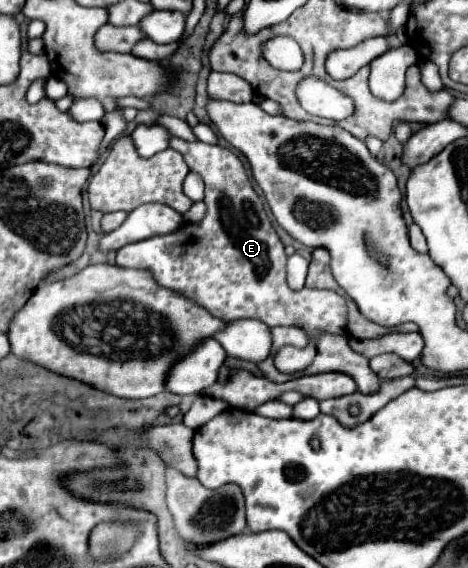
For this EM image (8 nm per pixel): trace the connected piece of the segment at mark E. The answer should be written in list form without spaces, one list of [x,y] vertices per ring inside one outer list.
[[[172,138],[170,146],[182,152],[192,172],[204,178],[206,216],[196,224],[186,222],[170,234],[126,244],[118,250],[116,266],[152,272],[160,286],[182,292],[184,298],[190,296],[224,322],[256,318],[266,326],[302,326],[310,344],[324,332],[350,338],[346,332],[346,300],[338,292],[310,288],[296,292],[286,284],[284,246],[238,156],[216,144],[184,142],[180,138]]]

